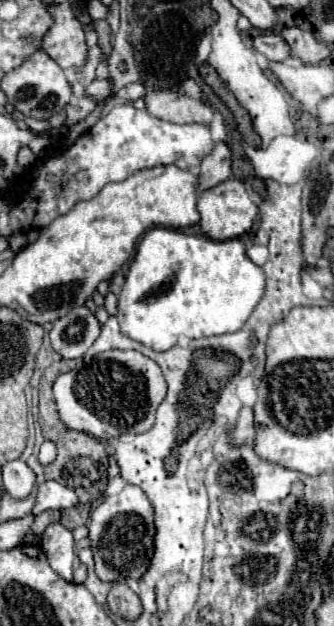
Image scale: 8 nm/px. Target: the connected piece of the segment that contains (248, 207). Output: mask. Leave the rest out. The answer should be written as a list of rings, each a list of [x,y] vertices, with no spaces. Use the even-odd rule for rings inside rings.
[[[226,180],[206,192],[200,194],[198,198],[198,212],[200,212],[200,228],[206,236],[214,238],[214,240],[230,240],[230,238],[238,238],[244,232],[250,230],[252,222],[258,216],[258,204],[250,200],[244,182],[240,180]]]

